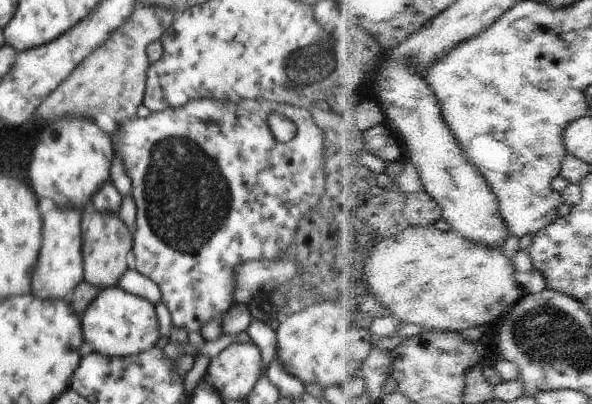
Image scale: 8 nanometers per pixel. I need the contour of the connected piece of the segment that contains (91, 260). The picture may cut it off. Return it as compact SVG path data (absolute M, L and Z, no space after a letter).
M88 204L80 220L83 254L83 281L96 286L100 291L118 286L120 278L131 266L130 252L133 247L133 232L112 212L96 212Z

